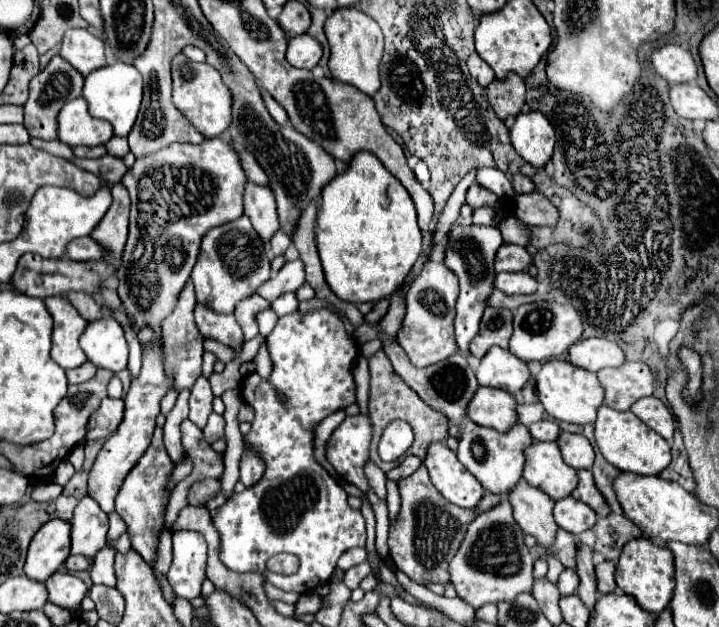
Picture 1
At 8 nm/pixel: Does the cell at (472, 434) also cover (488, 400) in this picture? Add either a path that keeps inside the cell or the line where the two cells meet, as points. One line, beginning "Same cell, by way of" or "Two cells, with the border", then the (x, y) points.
Two cells, with the border (469, 420), (471, 420), (473, 423), (477, 423), (477, 425), (490, 427), (502, 432), (508, 431), (517, 422)

